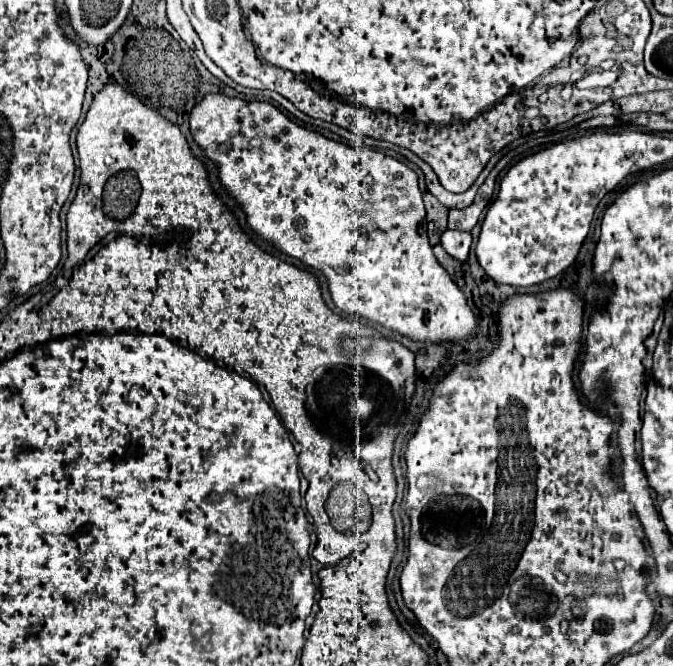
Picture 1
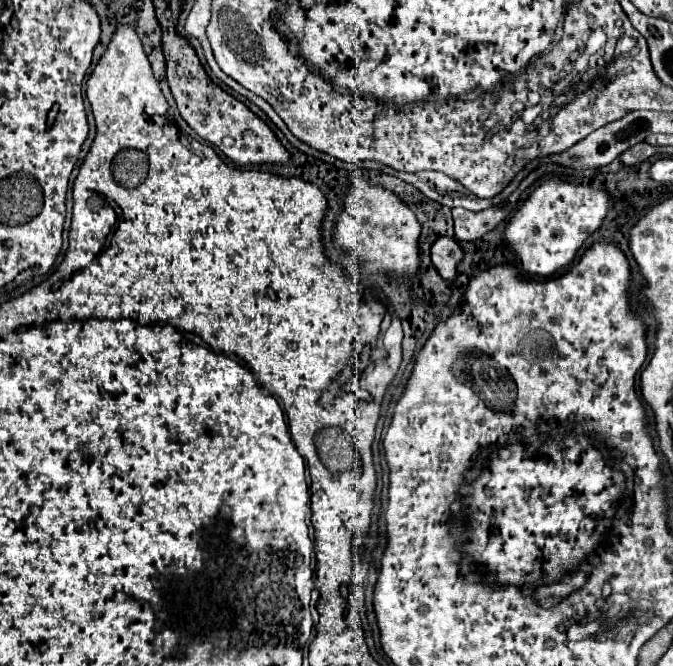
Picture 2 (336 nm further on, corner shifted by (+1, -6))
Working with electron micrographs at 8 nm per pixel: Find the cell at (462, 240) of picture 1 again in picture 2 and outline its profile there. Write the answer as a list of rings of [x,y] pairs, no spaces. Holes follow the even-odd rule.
[[[440,237],[434,241],[430,249],[430,257],[438,275],[446,281],[452,281],[456,277],[456,265],[458,261],[462,261],[464,253],[454,237]]]

